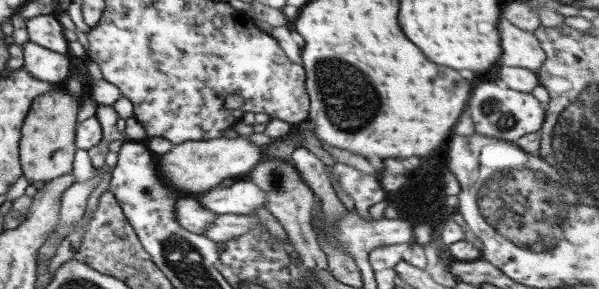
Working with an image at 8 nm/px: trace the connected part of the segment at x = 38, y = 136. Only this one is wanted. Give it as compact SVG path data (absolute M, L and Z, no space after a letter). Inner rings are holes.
M52 90L37 96L24 119L19 140L19 161L23 174L30 181L47 182L63 174L72 173L75 157L75 129L77 128L79 105L67 90Z

